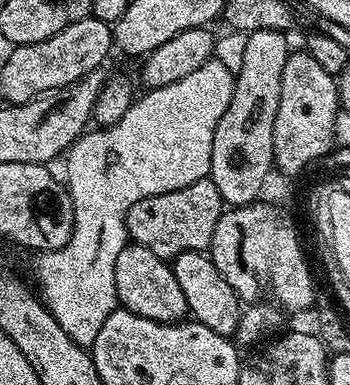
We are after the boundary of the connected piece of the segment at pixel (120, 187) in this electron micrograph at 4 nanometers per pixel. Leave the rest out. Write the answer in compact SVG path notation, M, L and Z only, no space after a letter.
M218 59L207 61L178 82L142 92L142 97L140 94L134 100L119 123L94 128L94 133L82 133L64 154L63 181L73 205L74 227L64 249L40 254L37 269L45 273L45 281L49 284L47 304L51 315L77 345L92 347L95 335L99 335L103 323L107 323L107 315L119 307L115 291L115 259L119 259L119 251L123 251L127 243L125 216L130 207L139 203L139 199L179 191L179 187L191 187L191 183L209 177L213 132L223 111L227 111L227 103L231 103L234 80L231 69L223 62Z

